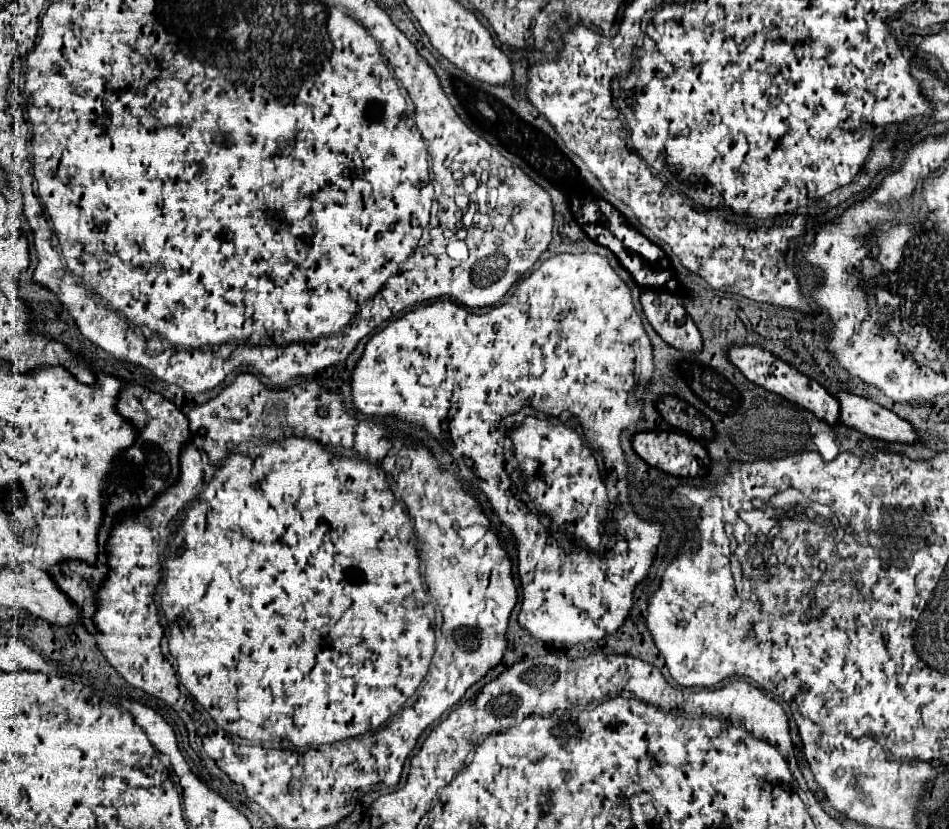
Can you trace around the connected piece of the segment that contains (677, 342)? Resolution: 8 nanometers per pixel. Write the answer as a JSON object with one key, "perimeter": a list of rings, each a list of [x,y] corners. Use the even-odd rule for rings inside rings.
{"perimeter":[[[645,290],[641,294],[643,312],[653,330],[673,348],[699,354],[703,350],[701,334],[683,308],[683,298],[667,290]]]}

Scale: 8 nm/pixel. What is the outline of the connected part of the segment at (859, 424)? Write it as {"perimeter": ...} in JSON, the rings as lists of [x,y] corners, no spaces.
{"perimeter":[[[839,392],[835,398],[841,404],[841,422],[845,426],[857,428],[863,434],[883,442],[919,444],[919,434],[913,424],[899,418],[895,412],[847,392]]]}

